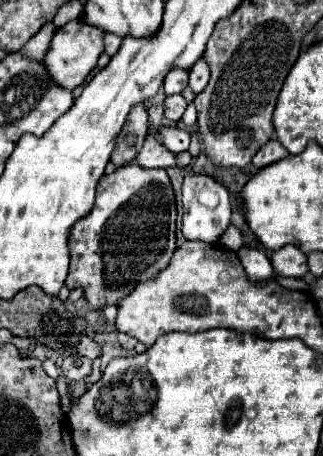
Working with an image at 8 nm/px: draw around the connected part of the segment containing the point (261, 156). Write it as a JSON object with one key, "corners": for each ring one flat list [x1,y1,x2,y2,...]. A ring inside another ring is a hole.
{"corners":[[269,140,269,142,253,156,253,164,255,164,257,168,265,168,265,166,269,166,269,164,281,160,281,158,287,158,287,156,289,156,289,152,287,152,277,140]]}

